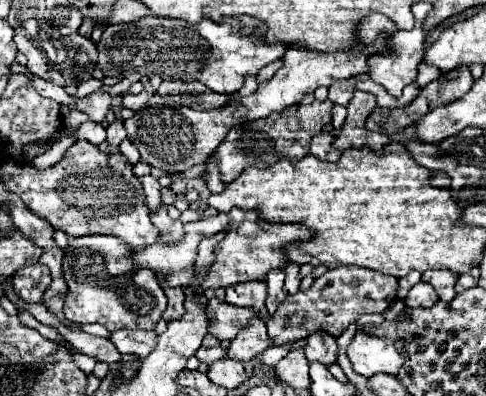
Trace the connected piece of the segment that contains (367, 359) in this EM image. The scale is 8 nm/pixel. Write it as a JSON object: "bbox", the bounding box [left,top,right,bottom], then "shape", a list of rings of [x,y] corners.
{"bbox":[348,331,404,377],"shape":[[[358,331],[348,347],[348,357],[352,367],[362,377],[372,377],[376,373],[396,375],[404,365],[404,355],[398,353],[394,341],[386,337],[374,337]]]}

